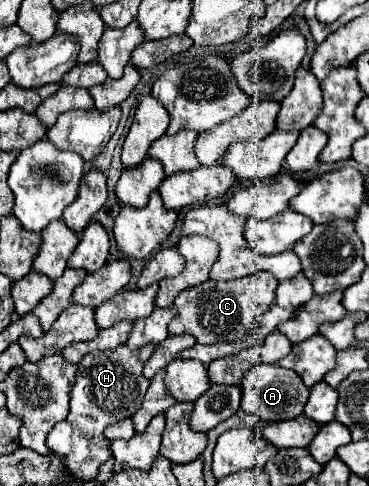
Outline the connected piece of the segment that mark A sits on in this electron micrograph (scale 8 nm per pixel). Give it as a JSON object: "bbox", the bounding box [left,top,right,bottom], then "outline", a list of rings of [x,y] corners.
{"bbox":[241,364,309,422],"outline":[[[257,364],[245,380],[241,382],[243,388],[243,398],[241,398],[241,410],[247,414],[255,414],[265,422],[277,422],[275,418],[289,420],[297,418],[303,414],[303,408],[309,398],[309,388],[301,382],[301,378],[293,372],[285,372],[283,376],[273,376],[273,366],[271,364]]]}

